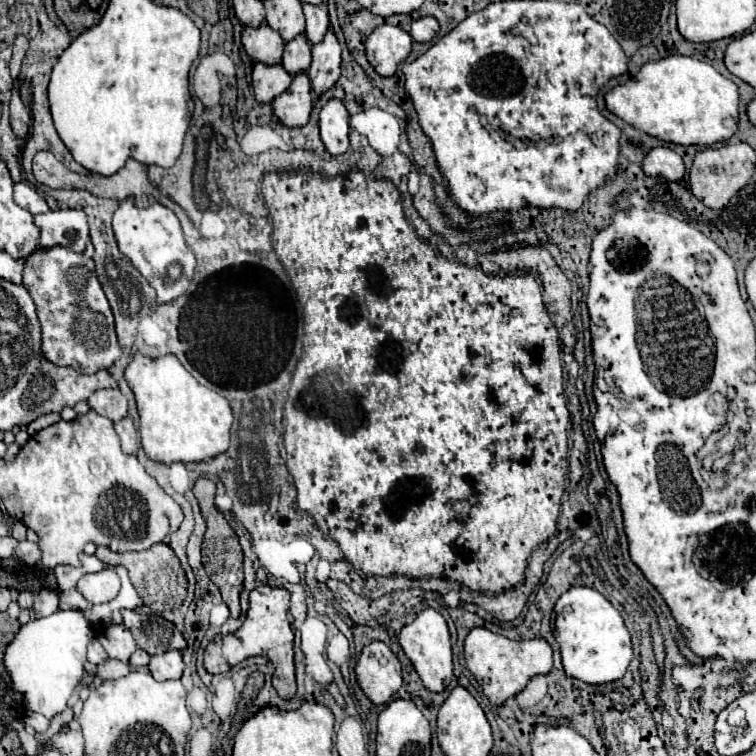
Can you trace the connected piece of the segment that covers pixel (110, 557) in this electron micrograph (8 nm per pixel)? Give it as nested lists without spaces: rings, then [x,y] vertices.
[[[155,544],[155,546],[151,546],[149,550],[143,550],[143,552],[113,552],[107,546],[97,546],[95,556],[109,566],[117,566],[117,564],[125,566],[129,570],[129,578],[131,578],[137,594],[143,598],[143,604],[149,606],[153,612],[173,610],[173,608],[179,608],[185,602],[189,582],[187,582],[185,570],[183,570],[179,558],[175,556],[175,552],[171,550],[171,546]]]

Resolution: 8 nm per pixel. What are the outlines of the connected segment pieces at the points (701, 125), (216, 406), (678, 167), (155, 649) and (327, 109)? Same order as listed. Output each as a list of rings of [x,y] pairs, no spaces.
[[[667,56],[643,64],[631,80],[617,84],[605,94],[605,104],[609,112],[633,128],[681,146],[725,142],[737,132],[739,120],[737,86],[713,66],[691,56]]]
[[[137,352],[125,370],[125,380],[137,400],[141,444],[151,460],[201,462],[229,449],[231,424],[235,422],[229,400],[199,384],[177,356],[147,358]]]
[[[657,146],[643,158],[643,172],[651,178],[659,176],[665,180],[681,180],[685,174],[685,164],[671,148]]]
[[[123,610],[123,624],[135,636],[139,648],[153,654],[167,650],[183,650],[187,646],[183,634],[165,618],[153,614],[139,614],[137,610]]]
[[[331,98],[323,106],[319,114],[319,126],[321,140],[329,154],[337,156],[349,148],[349,112],[339,98]]]

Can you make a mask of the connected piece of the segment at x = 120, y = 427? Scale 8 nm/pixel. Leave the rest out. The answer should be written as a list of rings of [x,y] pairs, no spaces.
[[[129,416],[123,418],[121,422],[115,424],[115,430],[117,430],[119,438],[121,438],[121,448],[123,448],[123,452],[127,452],[127,454],[137,454],[139,434],[137,434],[137,430],[135,430],[135,426],[133,426],[133,420],[131,420]]]

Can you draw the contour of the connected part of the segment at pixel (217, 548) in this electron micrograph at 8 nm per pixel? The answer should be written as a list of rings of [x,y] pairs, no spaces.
[[[199,478],[193,486],[193,492],[199,500],[201,506],[201,514],[207,522],[207,532],[205,532],[205,540],[201,546],[201,554],[203,554],[203,566],[205,572],[209,574],[209,578],[219,586],[223,602],[229,606],[231,616],[239,618],[241,608],[239,608],[239,594],[243,590],[243,550],[239,546],[239,538],[235,534],[235,530],[229,526],[229,522],[225,520],[225,516],[217,510],[215,506],[215,482],[209,478]]]

